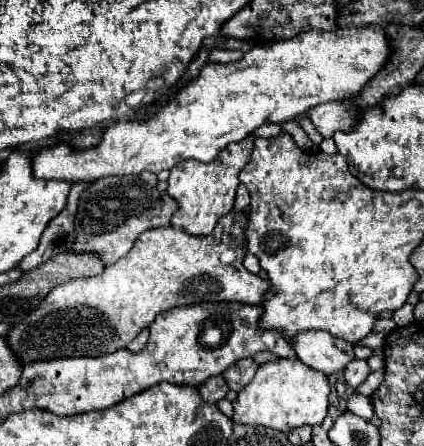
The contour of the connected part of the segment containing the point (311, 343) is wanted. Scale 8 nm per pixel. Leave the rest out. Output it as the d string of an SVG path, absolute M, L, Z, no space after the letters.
M322 330L298 334L298 338L292 342L292 348L306 366L324 372L326 376L344 370L354 360L350 342L334 338Z

